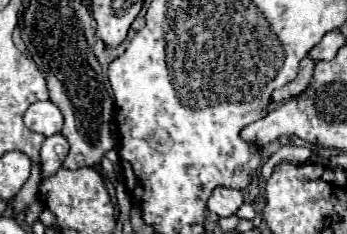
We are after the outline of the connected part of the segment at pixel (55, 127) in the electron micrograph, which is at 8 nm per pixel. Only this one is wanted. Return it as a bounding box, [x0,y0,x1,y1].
[24,100,64,136]

